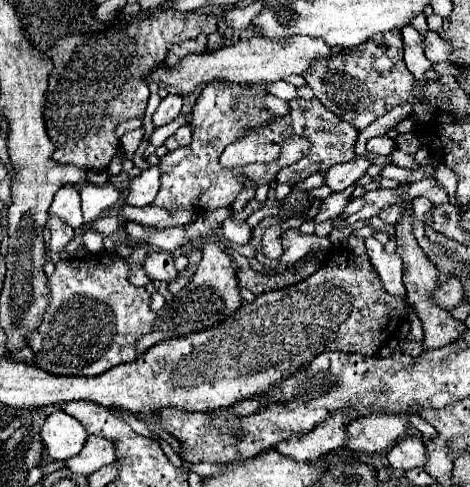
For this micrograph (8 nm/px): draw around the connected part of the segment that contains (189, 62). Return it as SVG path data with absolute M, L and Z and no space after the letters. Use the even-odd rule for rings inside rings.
M252 36L250 40L242 40L230 46L224 46L220 50L214 50L210 54L192 54L182 60L180 66L174 70L166 70L160 66L150 80L154 82L166 82L180 90L180 94L190 94L198 84L224 78L238 84L256 84L256 82L276 82L284 80L292 74L304 74L314 60L330 60L334 54L338 54L340 48L328 46L322 38L310 38L310 36L290 36L288 40L272 40L264 36Z

